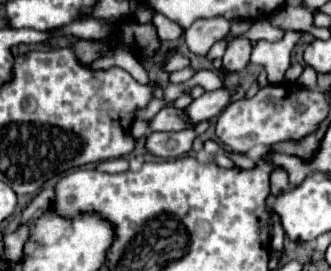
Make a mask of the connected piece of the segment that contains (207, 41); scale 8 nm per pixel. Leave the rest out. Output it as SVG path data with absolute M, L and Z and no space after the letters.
M212 17L212 19L200 19L194 21L192 27L186 31L184 39L192 53L206 55L208 49L224 39L230 33L230 23L224 17Z

